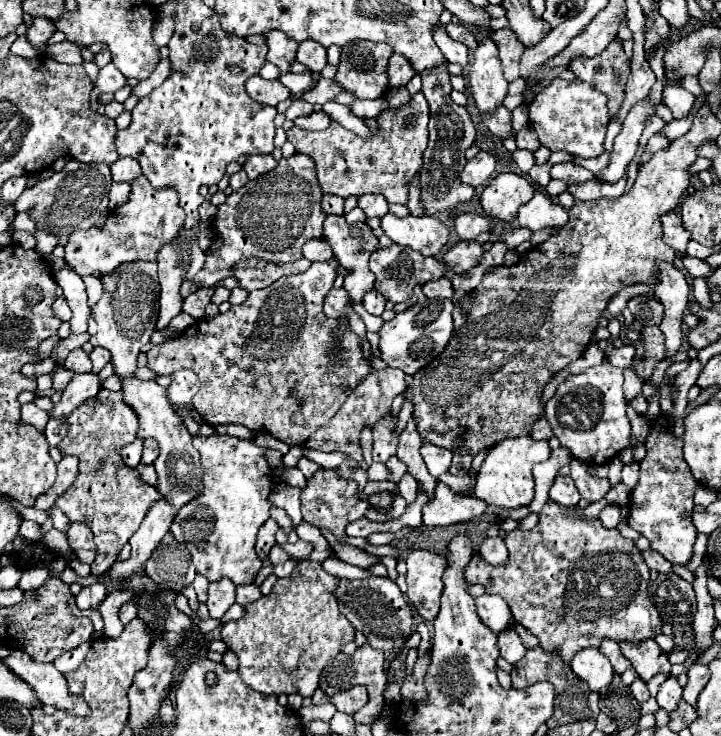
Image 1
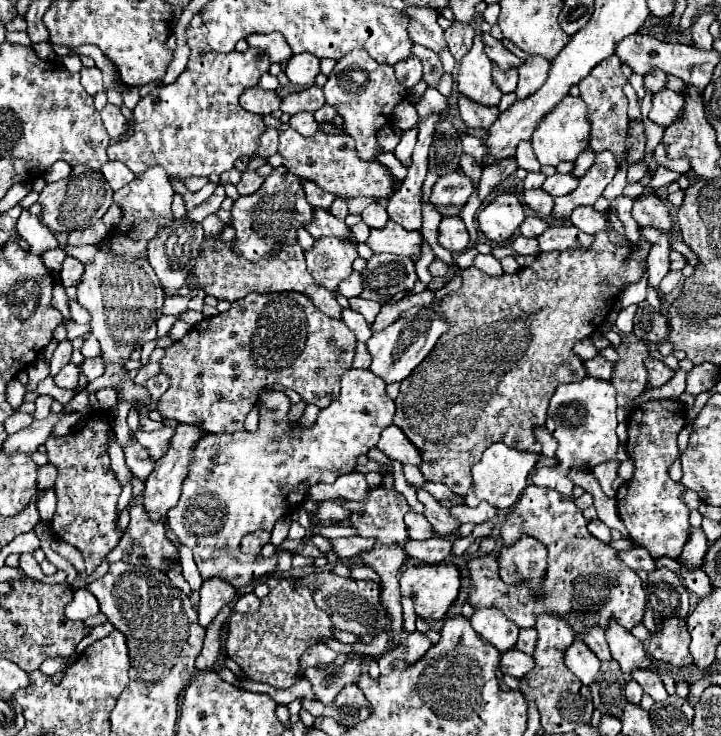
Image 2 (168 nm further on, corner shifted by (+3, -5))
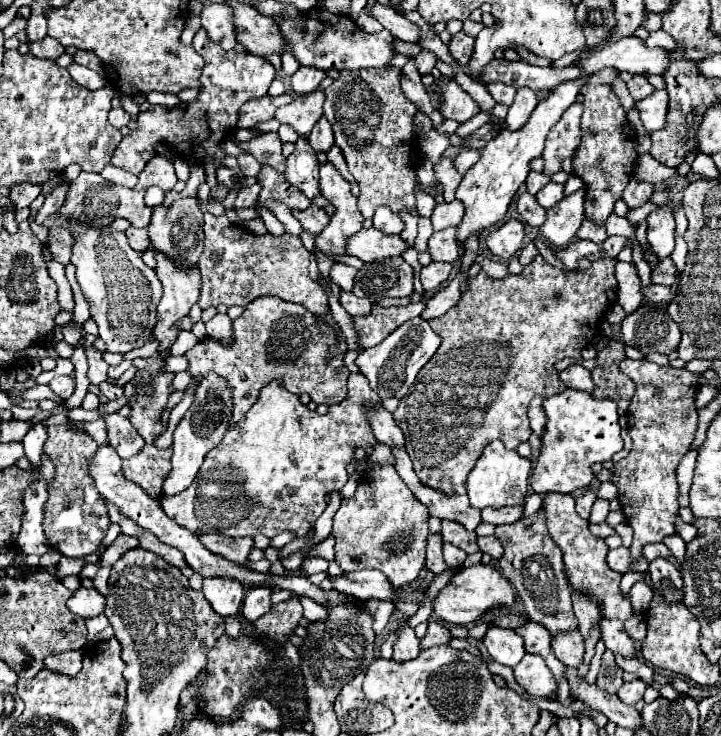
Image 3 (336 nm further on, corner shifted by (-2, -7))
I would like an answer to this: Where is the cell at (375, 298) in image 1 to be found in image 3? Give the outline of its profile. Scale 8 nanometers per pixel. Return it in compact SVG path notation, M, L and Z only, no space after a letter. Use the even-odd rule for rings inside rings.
M340 291L340 305L350 313L350 315L368 315L370 309L372 309L372 303L366 301L366 299L360 299L356 297L354 293L346 293L346 291Z

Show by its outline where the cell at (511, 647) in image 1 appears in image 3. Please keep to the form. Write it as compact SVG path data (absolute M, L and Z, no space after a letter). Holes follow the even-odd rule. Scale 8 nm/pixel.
M526 653L524 659L514 667L514 675L516 675L518 685L528 695L538 697L538 699L552 699L558 689L558 681L554 679L548 665L538 655Z

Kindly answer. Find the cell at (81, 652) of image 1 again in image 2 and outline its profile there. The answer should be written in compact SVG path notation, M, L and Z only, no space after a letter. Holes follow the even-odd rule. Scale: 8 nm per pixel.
M47 659L47 661L43 661L43 665L39 667L45 675L53 675L53 673L57 673L59 669L63 669L65 667L65 661L67 659Z

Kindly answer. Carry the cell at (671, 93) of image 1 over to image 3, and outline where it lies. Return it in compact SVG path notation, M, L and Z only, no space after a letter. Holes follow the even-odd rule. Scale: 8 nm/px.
M656 91L654 95L642 99L636 103L636 109L640 113L640 121L648 133L658 131L666 125L666 113L668 113L668 93Z

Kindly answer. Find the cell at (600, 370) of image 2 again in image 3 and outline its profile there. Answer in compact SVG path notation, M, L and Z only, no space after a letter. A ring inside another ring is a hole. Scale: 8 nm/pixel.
M570 365L564 371L560 371L560 381L568 389L578 389L578 391L588 391L588 393L594 389L590 371L584 369L582 365Z

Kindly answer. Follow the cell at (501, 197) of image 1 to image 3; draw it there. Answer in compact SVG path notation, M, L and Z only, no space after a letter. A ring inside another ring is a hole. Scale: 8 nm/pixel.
M510 219L506 225L496 229L486 243L496 257L506 261L522 249L522 241L524 241L524 225L516 219Z

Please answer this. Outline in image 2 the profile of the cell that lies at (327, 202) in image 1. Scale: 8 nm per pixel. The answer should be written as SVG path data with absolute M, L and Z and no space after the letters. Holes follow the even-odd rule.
M303 181L303 187L305 187L305 195L307 195L307 201L313 205L313 207L321 207L325 211L331 209L331 203L335 201L335 195L319 189L315 183L311 181Z

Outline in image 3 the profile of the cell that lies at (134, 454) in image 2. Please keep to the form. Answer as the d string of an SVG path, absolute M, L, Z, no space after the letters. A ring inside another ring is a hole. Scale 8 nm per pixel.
M110 413L110 415L104 417L106 431L108 431L108 437L110 437L110 445L116 449L116 453L122 459L128 459L128 457L136 455L142 449L144 441L142 441L142 437L138 437L138 433L136 433L136 429L132 425L116 429L116 417L120 417L120 415Z

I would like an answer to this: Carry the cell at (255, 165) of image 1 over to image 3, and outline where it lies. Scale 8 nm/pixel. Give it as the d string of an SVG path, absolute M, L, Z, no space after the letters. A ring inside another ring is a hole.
M254 183L252 187L246 187L246 189L240 189L236 199L234 199L234 209L246 209L246 207L254 207L256 199L258 199L258 193L260 193L260 185Z

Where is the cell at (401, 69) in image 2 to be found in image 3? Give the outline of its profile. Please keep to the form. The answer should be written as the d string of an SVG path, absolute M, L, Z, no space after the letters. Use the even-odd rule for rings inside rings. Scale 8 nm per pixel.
M422 49L422 51L416 55L416 67L418 67L418 71L420 71L422 75L430 73L430 71L434 69L436 61L438 61L438 57L436 57L432 51L426 51L426 49Z

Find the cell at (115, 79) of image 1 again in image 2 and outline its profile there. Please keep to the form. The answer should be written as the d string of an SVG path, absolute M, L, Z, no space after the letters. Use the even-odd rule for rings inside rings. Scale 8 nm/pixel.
M83 67L81 69L81 85L85 87L85 91L89 95L95 95L95 93L103 91L103 73L97 67L93 67L93 69Z

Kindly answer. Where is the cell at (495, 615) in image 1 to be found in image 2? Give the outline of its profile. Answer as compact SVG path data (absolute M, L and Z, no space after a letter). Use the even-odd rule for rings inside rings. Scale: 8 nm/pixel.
M495 607L475 609L471 625L487 643L495 645L499 653L511 649L519 635L519 627L511 619L505 619L505 615L501 615L501 609Z

